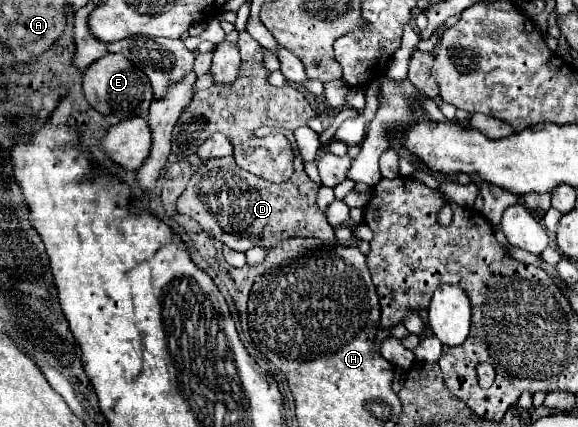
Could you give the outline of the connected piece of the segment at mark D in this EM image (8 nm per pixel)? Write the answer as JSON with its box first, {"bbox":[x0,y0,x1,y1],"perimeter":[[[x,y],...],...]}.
{"bbox":[177,154,335,252],"perimeter":[[[295,154],[295,172],[283,184],[267,182],[243,168],[239,168],[233,156],[215,158],[203,162],[191,176],[185,192],[177,200],[177,210],[191,216],[201,224],[205,232],[215,236],[231,250],[245,252],[253,246],[275,248],[289,238],[319,238],[333,242],[335,234],[325,214],[315,206],[319,186],[305,174],[301,158]]]}

